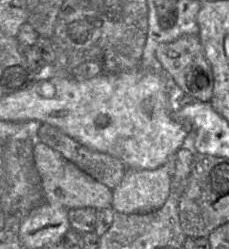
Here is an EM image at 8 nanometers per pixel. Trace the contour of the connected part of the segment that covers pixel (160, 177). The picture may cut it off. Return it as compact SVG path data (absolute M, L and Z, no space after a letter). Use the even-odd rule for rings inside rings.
M167 165L154 170L127 169L121 182L112 190L115 212L150 213L160 209L171 192Z

